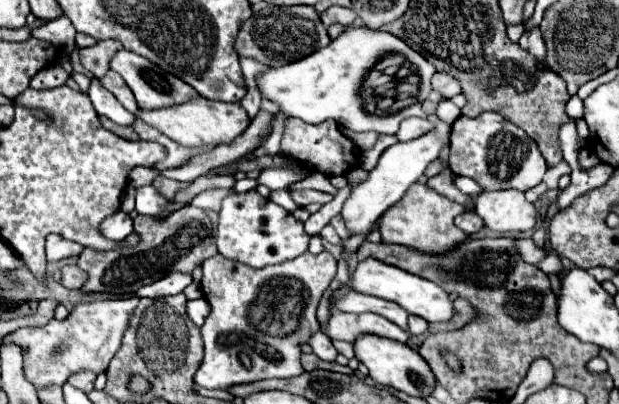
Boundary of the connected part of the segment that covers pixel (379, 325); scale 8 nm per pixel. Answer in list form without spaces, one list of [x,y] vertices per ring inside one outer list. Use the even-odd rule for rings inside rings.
[[[331,312],[327,320],[327,336],[331,340],[345,340],[355,342],[359,334],[377,334],[383,338],[391,338],[397,342],[407,342],[409,334],[401,330],[397,324],[381,318],[379,314],[345,314],[345,312]]]

